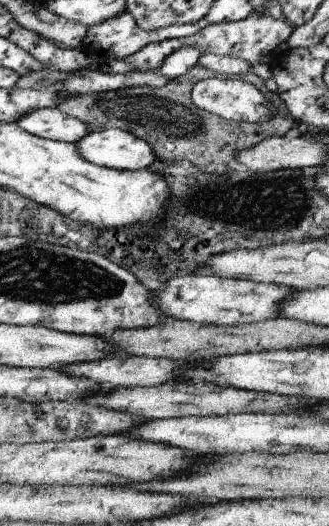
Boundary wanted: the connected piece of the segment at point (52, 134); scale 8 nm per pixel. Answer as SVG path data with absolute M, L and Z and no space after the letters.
M56 106L29 111L16 120L16 125L29 134L71 144L89 133L81 121L62 113Z

